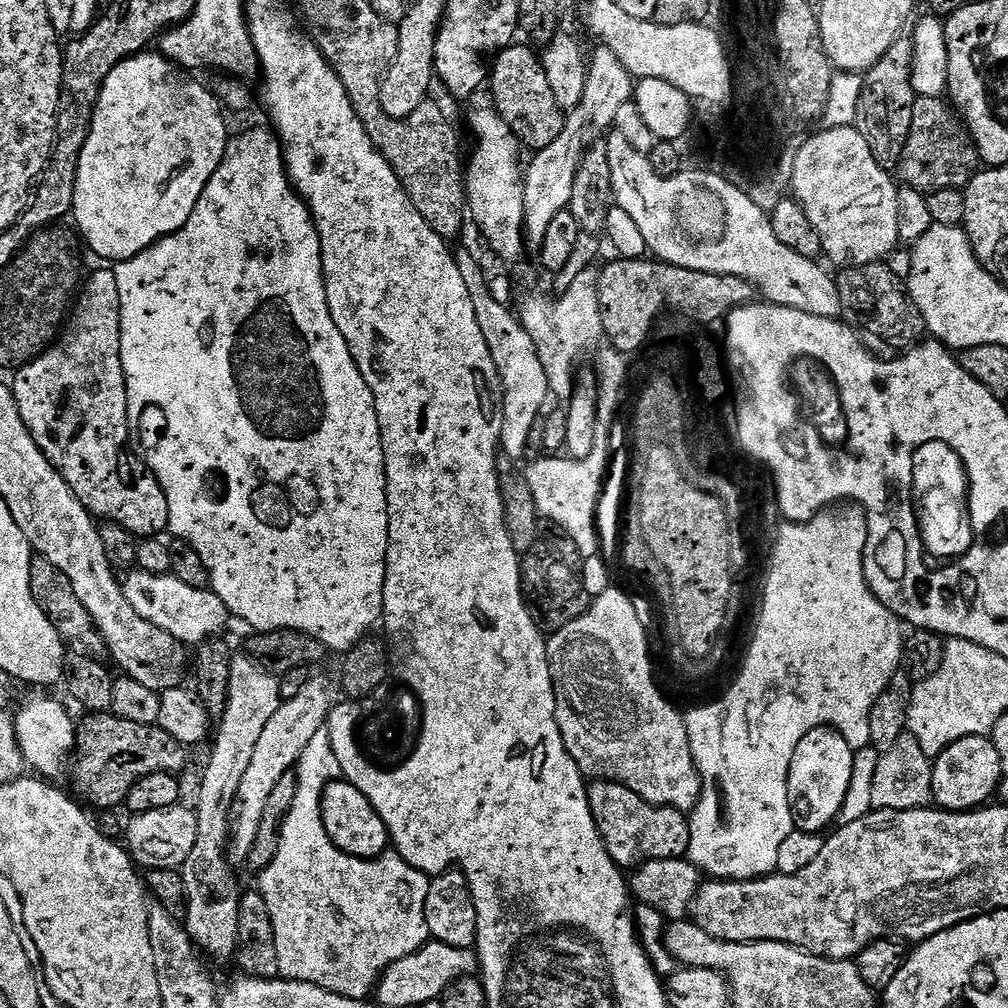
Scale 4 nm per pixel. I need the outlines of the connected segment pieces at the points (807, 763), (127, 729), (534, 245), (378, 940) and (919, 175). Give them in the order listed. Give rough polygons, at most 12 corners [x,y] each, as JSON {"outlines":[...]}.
{"outlines":[[[834,728],[798,742],[788,793],[799,831],[823,833],[852,784]],[[115,714],[76,729],[71,791],[116,808],[146,774],[180,774],[166,730]],[[596,47],[583,98],[523,175],[525,245],[539,251],[588,149],[634,78]],[[281,826],[283,979],[356,994],[430,940],[429,877]],[[919,97],[899,181],[967,187],[980,159],[942,98]]]}

